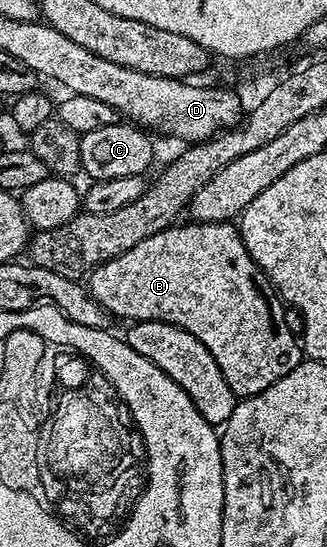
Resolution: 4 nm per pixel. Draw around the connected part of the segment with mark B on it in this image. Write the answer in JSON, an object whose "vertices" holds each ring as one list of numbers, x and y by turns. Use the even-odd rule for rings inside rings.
{"vertices":[[189,221,187,225,167,226,165,230,154,232,154,236,146,236,142,244,134,244,130,252,122,252,122,256,95,266,86,278,88,291,113,319,128,318,129,323,158,320,190,332,190,336,214,356,237,399,249,398,270,388,270,384,282,380,282,376,300,365,301,343,284,323,282,299,250,256,239,229,231,221]]}

